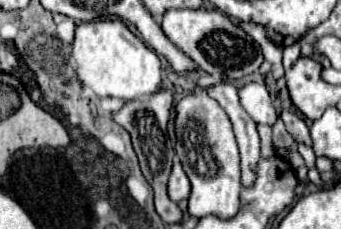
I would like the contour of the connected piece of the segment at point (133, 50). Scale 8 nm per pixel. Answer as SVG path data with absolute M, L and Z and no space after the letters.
M118 18L78 22L72 42L72 58L76 60L78 80L96 96L114 96L126 102L130 98L146 98L162 86L162 66L156 52L134 36Z

